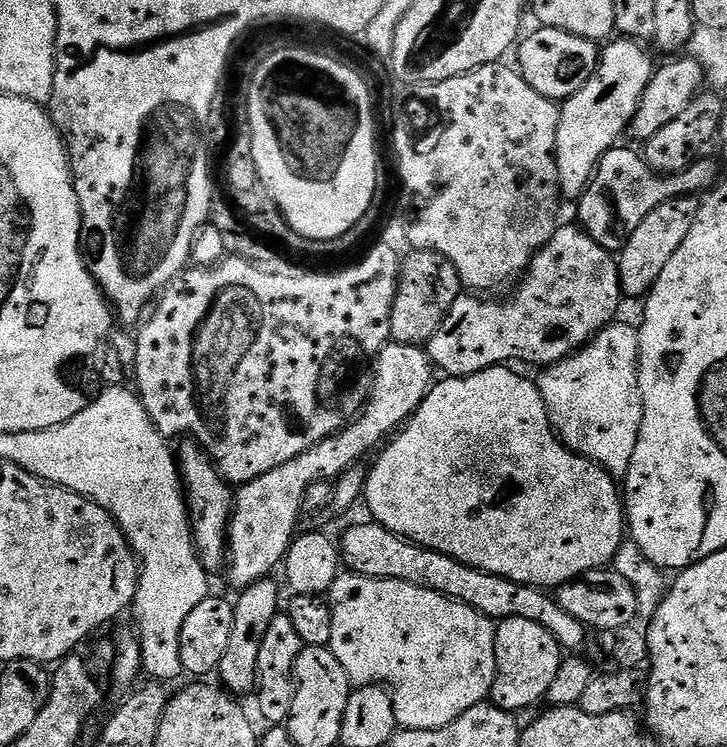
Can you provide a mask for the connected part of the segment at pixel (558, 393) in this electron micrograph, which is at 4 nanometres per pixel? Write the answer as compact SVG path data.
M607 324L584 347L565 357L557 364L549 364L538 379L538 387L552 430L568 449L585 460L593 460L612 475L613 480L623 482L630 470L630 458L634 458L634 446L638 446L638 430L642 426L642 398L638 386L638 358L640 357L640 333L628 324Z

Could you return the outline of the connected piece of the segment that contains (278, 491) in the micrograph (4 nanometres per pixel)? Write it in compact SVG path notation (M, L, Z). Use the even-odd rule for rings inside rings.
M395 342L384 344L370 368L368 399L365 400L358 415L344 427L342 432L335 432L333 436L328 436L322 442L310 446L310 450L298 454L298 458L290 458L290 462L282 462L282 466L270 470L270 474L262 474L235 489L232 516L228 520L226 577L228 576L229 582L236 587L236 590L249 588L254 582L271 577L272 571L275 568L277 571L283 565L284 556L288 553L288 547L292 545L294 533L297 531L296 523L302 519L300 507L305 490L314 486L314 482L339 480L343 472L348 472L352 467L359 465L360 459L367 452L383 445L393 433L403 428L418 410L420 403L428 397L428 391L432 389L434 383L432 372L434 373L433 362L421 345Z

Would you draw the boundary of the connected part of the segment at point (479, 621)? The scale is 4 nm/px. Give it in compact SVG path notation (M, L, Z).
M356 570L341 571L326 593L331 619L330 647L334 658L338 658L338 662L342 662L342 670L346 670L348 679L352 681L353 685L386 686L393 700L397 725L401 729L409 728L410 730L438 730L442 726L450 726L450 722L462 718L462 714L466 714L466 710L485 703L491 697L496 677L496 624L489 616L483 616L478 610L457 600L452 600L449 596L438 594L434 590L422 590L418 586L410 586L410 582L386 580L371 574L359 576L360 574Z

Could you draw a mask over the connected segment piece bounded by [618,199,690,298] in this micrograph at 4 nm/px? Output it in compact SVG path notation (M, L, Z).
M675 199L659 204L657 208L650 210L642 218L642 222L638 222L636 228L629 232L623 241L618 252L618 267L620 269L620 290L625 297L647 297L658 274L662 274L662 270L666 266L666 262L670 262L674 250L678 250L678 246L684 241L688 233L690 212L687 212L680 204L683 203L677 202Z

